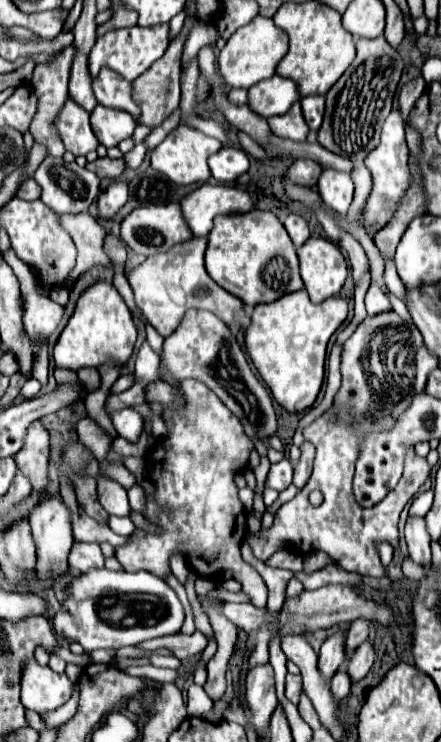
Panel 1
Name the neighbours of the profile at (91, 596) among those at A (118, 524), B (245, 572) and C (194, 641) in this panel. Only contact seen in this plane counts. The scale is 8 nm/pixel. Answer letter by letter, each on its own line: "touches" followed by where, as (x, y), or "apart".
A: apart
B: touches (145, 571)
C: touches (158, 637)

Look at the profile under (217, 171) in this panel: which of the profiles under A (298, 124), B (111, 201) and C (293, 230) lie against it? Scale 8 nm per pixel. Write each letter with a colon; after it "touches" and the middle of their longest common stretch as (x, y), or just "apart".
A: apart
B: apart
C: apart

